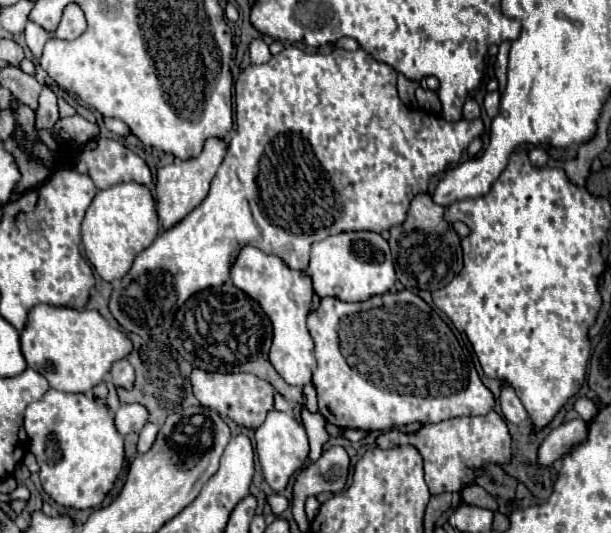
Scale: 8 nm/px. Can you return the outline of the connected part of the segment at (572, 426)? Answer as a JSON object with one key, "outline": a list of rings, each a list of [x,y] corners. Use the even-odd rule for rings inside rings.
{"outline":[[[576,418],[558,426],[548,434],[548,438],[542,442],[538,450],[540,466],[550,466],[554,460],[568,454],[570,452],[568,448],[584,444],[586,438],[588,438],[588,424],[582,418]]]}

